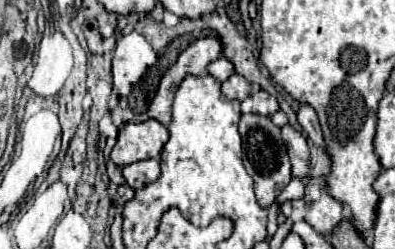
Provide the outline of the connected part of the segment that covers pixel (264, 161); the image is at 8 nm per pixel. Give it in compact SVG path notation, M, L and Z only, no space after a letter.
M247 113L239 121L239 133L243 137L243 161L247 173L255 181L255 197L263 209L271 207L271 203L279 197L279 193L289 185L291 181L291 163L287 157L287 149L281 139L279 127L271 123L269 117Z

